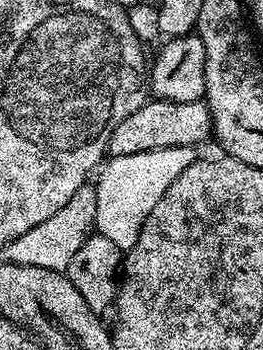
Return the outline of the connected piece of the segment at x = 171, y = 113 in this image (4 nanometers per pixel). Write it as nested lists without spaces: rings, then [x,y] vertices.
[[[152,98],[137,109],[121,125],[117,125],[111,131],[107,155],[124,159],[126,155],[133,153],[145,153],[153,149],[165,149],[166,147],[194,147],[198,148],[199,143],[212,138],[211,114],[206,102],[200,101],[169,101],[168,99]]]

